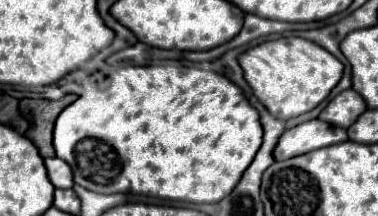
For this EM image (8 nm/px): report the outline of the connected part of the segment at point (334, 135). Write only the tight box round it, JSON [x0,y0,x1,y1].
[274,119,348,161]

